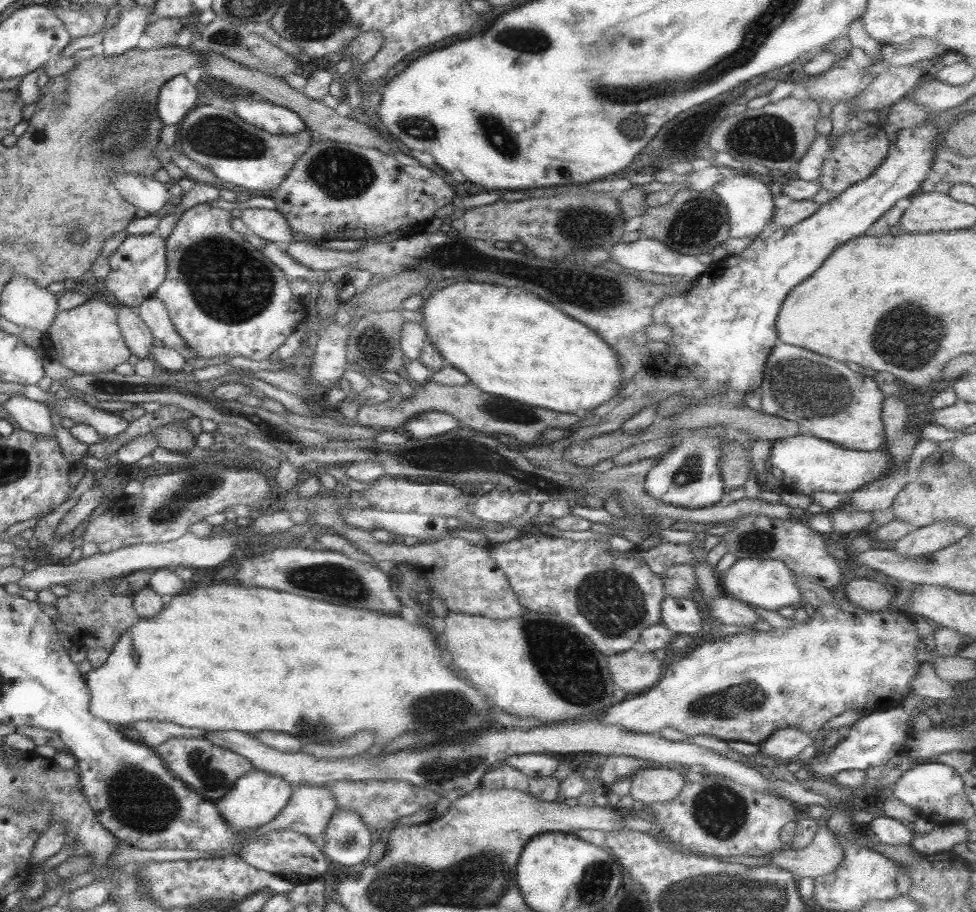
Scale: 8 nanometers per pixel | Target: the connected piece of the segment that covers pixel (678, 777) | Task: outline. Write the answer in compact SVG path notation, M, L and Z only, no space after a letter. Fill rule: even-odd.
M670 766L639 769L629 779L628 795L644 805L673 800L687 781L682 770Z

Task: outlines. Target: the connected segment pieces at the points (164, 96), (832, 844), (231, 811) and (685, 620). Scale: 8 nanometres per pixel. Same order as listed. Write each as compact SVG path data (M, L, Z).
M183 75L173 76L157 93L155 114L167 126L178 124L194 108L196 88Z
M819 826L811 843L803 849L784 848L781 852L769 854L771 861L765 865L775 865L790 872L796 880L819 878L831 874L843 860L843 850L839 842L826 826Z
M252 768L240 776L235 781L234 787L223 798L215 801L214 805L222 819L235 830L235 833L245 834L271 822L277 814L280 814L292 791L290 784L282 778L269 776L266 772Z
M665 597L660 604L659 624L672 634L694 637L701 630L702 613L697 599Z

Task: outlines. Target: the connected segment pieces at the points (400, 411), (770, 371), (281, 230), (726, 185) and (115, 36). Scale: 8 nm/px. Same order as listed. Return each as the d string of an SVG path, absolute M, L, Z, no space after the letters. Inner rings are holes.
M426 381L420 385L421 387L417 389L413 388L413 397L409 397L409 399L402 397L400 403L395 405L393 409L385 405L384 402L360 406L354 419L355 424L372 428L376 432L382 429L400 430L406 420L412 416L422 412L442 412L452 416L458 422L459 427L477 430L480 434L485 435L499 432L499 434L503 434L503 440L508 448L519 450L523 447L534 446L539 434L547 428L571 429L575 426L579 417L579 414L553 412L544 408L525 406L525 404L515 404L515 412L513 412L511 400L503 400L499 396L483 394L473 386L473 383L469 382L461 386L443 386Z
M777 341L767 355L758 390L760 411L763 414L796 422L803 434L833 442L846 449L865 452L876 451L883 445L881 405L884 396L873 381L872 375L851 372L844 363Z
M245 208L240 213L239 220L243 222L247 232L256 238L277 244L282 251L294 241L291 230L279 211Z
M733 170L730 176L724 177L713 188L715 196L724 204L728 216L728 237L762 238L767 237L776 228L771 224L775 207L769 189L755 176Z
M117 2L111 6L117 9L117 20L103 32L100 42L103 56L115 56L127 49L136 48L145 25L156 18L151 6L140 7L135 4L131 8L123 9Z

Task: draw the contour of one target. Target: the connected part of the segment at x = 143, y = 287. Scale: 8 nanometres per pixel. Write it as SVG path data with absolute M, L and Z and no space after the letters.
M157 232L140 236L127 235L127 238L107 257L109 271L100 282L99 293L110 301L136 307L142 300L149 299L166 271L164 239Z

